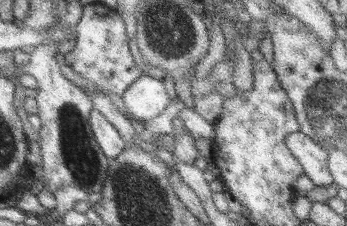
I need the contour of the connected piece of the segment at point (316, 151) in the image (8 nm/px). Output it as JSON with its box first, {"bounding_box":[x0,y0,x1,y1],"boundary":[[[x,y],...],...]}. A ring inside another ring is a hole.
{"bounding_box":[284,131,331,187],"boundary":[[[300,131],[287,134],[284,137],[284,144],[301,166],[304,176],[316,187],[331,184],[331,176],[327,169],[327,152],[320,144],[304,136]]]}

